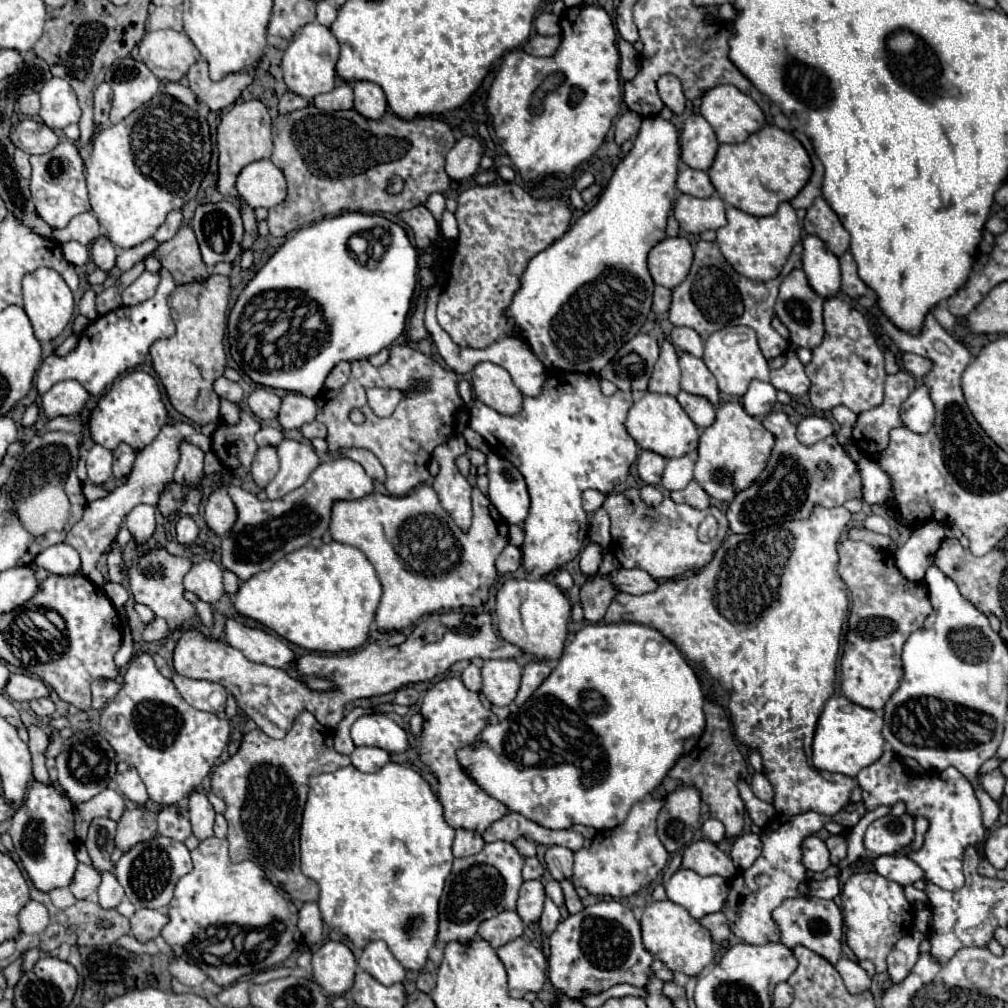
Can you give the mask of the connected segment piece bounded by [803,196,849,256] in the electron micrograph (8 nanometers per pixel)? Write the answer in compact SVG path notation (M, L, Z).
M821 196L807 210L803 226L807 234L819 236L835 256L841 256L849 250L849 232L843 228L843 224L839 228L839 216Z

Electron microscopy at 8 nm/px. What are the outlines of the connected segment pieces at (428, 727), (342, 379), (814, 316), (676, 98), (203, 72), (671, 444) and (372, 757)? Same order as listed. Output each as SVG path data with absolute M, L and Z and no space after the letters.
M457 676L445 678L427 690L421 704L421 714L425 718L425 726L419 740L419 752L421 752L421 760L433 770L433 774L439 780L441 788L437 790L437 798L443 804L447 824L453 828L467 828L467 830L477 830L483 834L487 826L491 826L495 820L507 814L507 808L495 798L491 798L489 794L485 794L465 774L465 770L459 766L455 750L461 746L473 744L477 734L485 726L499 722L497 716L491 710L483 708L479 702L479 694L467 690L461 678Z
M339 362L327 376L325 380L325 388L329 390L335 390L335 388L341 388L347 380L349 380L349 374L351 374L351 366L349 362Z
M793 270L783 280L781 290L779 290L779 298L775 302L775 314L783 322L783 326L789 330L793 344L811 350L811 348L815 348L823 342L823 334L825 334L823 302L825 302L825 298L821 298L817 292L813 292L813 288L809 286L809 280L807 280L803 270Z
M665 74L657 80L657 90L665 106L669 106L675 114L681 114L685 110L685 96L681 88L681 80L673 74Z
M199 58L187 72L189 78L189 86L191 90L197 94L199 104L207 104L211 110L219 112L227 106L231 106L239 94L253 82L255 74L253 72L233 72L227 74L223 80L213 82L209 78L209 70L207 70L207 62L203 58Z
M649 390L641 396L641 400L633 402L633 406L629 408L625 428L631 434L631 438L643 450L653 450L653 452L661 454L663 458L683 456L683 454L695 450L697 448L697 442L699 442L697 426L685 414L685 410L677 402L677 398L675 396L669 396L669 394L653 394Z
M355 748L351 754L351 764L361 772L377 772L389 760L389 752L381 748Z

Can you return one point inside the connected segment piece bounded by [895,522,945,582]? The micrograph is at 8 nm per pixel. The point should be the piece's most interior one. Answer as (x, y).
(912, 559)

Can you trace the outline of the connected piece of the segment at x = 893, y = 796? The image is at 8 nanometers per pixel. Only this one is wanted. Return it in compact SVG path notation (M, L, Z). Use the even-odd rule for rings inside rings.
M887 750L875 764L857 774L857 782L863 788L863 802L867 810L875 810L881 804L893 806L903 800L909 814L915 818L925 816L929 820L925 846L917 850L917 864L923 868L927 882L933 882L945 890L959 890L965 880L961 870L963 852L967 846L977 846L987 834L981 820L979 800L975 798L969 780L955 768L947 768L943 772L911 772L901 764L897 754Z

